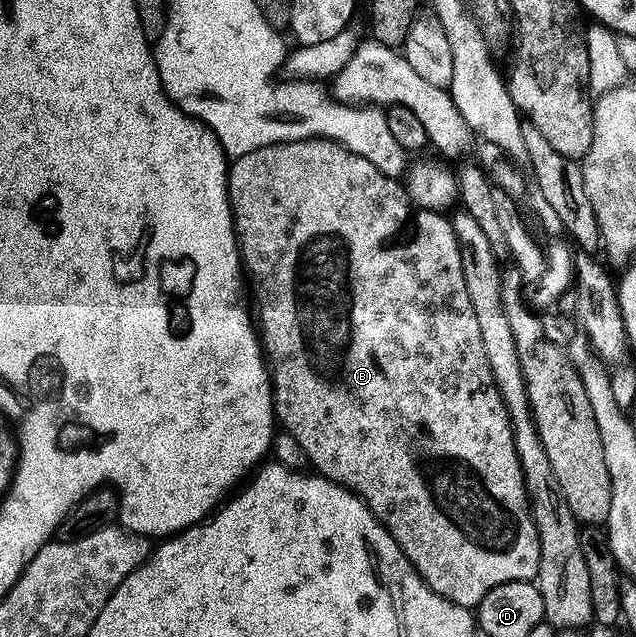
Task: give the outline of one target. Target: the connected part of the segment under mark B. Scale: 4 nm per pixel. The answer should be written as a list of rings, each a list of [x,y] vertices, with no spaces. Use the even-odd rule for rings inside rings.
[[[302,139],[292,143],[274,143],[265,145],[261,149],[253,149],[244,155],[234,156],[233,162],[227,168],[227,195],[231,198],[231,213],[235,220],[235,237],[239,244],[239,253],[242,266],[251,274],[251,283],[255,286],[255,299],[259,302],[259,315],[257,311],[257,330],[261,336],[263,353],[267,356],[271,373],[271,394],[275,401],[275,413],[280,424],[285,426],[286,434],[291,435],[305,449],[307,462],[318,474],[324,475],[335,483],[348,487],[367,508],[383,524],[397,545],[405,553],[405,557],[413,565],[413,569],[425,580],[427,587],[433,593],[445,597],[451,603],[456,603],[468,609],[478,608],[481,597],[489,593],[502,583],[509,581],[531,581],[539,573],[539,534],[531,516],[531,505],[527,501],[527,486],[523,480],[523,470],[517,457],[517,449],[513,443],[511,432],[511,419],[507,416],[505,405],[501,401],[501,393],[493,379],[493,369],[489,365],[489,357],[485,353],[485,341],[481,339],[481,325],[477,323],[477,313],[473,311],[473,301],[469,299],[469,289],[465,289],[465,273],[461,273],[461,249],[457,245],[457,237],[453,233],[453,225],[446,214],[438,211],[425,211],[417,209],[407,194],[406,186],[396,176],[386,175],[365,157],[353,153],[342,143],[334,139]]]

